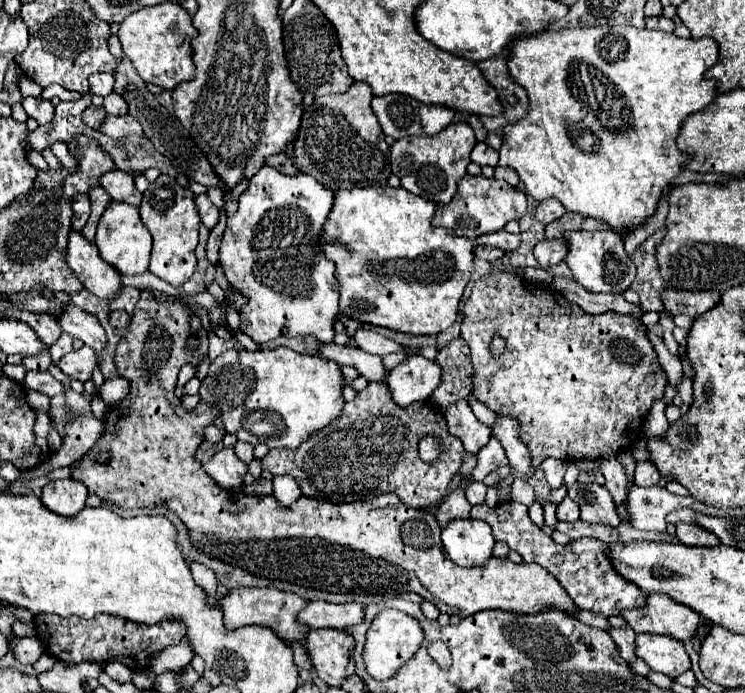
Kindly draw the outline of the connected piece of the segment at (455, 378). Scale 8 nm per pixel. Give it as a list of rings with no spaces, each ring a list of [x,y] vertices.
[[[454,338],[438,352],[436,362],[442,366],[442,384],[430,400],[444,410],[452,402],[468,398],[472,390],[470,348],[462,338]]]

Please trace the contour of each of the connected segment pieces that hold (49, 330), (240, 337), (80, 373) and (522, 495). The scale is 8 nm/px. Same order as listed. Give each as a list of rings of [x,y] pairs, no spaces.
[[[8,310],[6,316],[26,322],[38,334],[38,338],[48,346],[52,346],[56,342],[56,338],[60,338],[60,334],[62,334],[62,326],[52,314],[34,314],[34,312],[24,312],[24,310]]]
[[[226,323],[225,328],[232,332],[234,338],[240,342],[240,344],[247,350],[256,351],[259,350],[260,345],[254,342],[249,336],[244,333],[237,332],[233,330],[228,323]]]
[[[82,346],[80,350],[72,350],[70,354],[66,354],[60,362],[58,362],[60,370],[70,374],[72,378],[86,382],[92,378],[92,372],[100,368],[98,364],[98,356],[90,346]]]
[[[514,480],[510,484],[510,498],[530,506],[534,502],[534,490],[532,490],[532,486],[526,480]]]

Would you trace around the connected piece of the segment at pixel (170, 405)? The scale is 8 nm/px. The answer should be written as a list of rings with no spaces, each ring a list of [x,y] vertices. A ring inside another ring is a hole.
[[[150,292],[140,294],[126,334],[116,348],[118,372],[130,382],[130,394],[118,406],[110,408],[104,420],[102,438],[86,454],[84,462],[72,472],[76,480],[86,484],[88,492],[100,496],[102,502],[122,508],[166,506],[174,510],[190,528],[194,546],[214,558],[240,566],[262,578],[288,580],[300,586],[342,594],[402,594],[409,591],[421,595],[441,612],[459,614],[462,618],[488,608],[518,614],[540,614],[548,608],[560,608],[568,614],[578,612],[572,598],[564,594],[564,588],[542,566],[514,564],[508,558],[494,556],[478,568],[462,568],[454,564],[444,552],[440,540],[442,530],[436,518],[420,508],[404,506],[396,494],[380,494],[370,500],[348,504],[330,504],[300,496],[292,506],[284,508],[274,500],[274,496],[248,496],[238,492],[238,502],[232,504],[228,500],[228,492],[218,488],[216,482],[204,472],[202,464],[194,458],[198,444],[204,440],[202,428],[218,416],[218,410],[212,410],[208,404],[200,404],[194,412],[186,412],[180,406],[180,400],[174,396],[178,370],[184,364],[200,364],[208,354],[208,330],[204,328],[200,328],[200,348],[194,354],[184,350],[184,342],[190,336],[192,314],[194,312],[184,302],[158,302]],[[102,452],[110,452],[110,460],[104,464],[98,462]]]

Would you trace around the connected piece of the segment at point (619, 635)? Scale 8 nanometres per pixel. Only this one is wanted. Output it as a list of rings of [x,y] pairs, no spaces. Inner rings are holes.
[[[612,628],[610,636],[618,644],[618,650],[626,658],[626,662],[634,662],[636,658],[636,632],[632,628]]]

